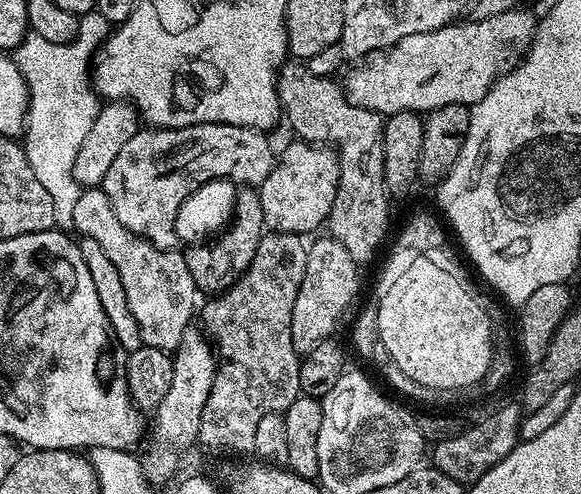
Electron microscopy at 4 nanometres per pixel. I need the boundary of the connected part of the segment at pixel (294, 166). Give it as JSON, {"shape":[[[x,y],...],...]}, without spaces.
{"shape":[[[293,141],[287,145],[277,156],[272,173],[260,184],[257,184],[260,209],[264,209],[264,221],[271,232],[280,235],[309,236],[309,231],[314,231],[318,226],[325,224],[330,217],[332,201],[336,201],[336,189],[340,181],[340,165],[338,156],[329,146],[315,145]]]}

